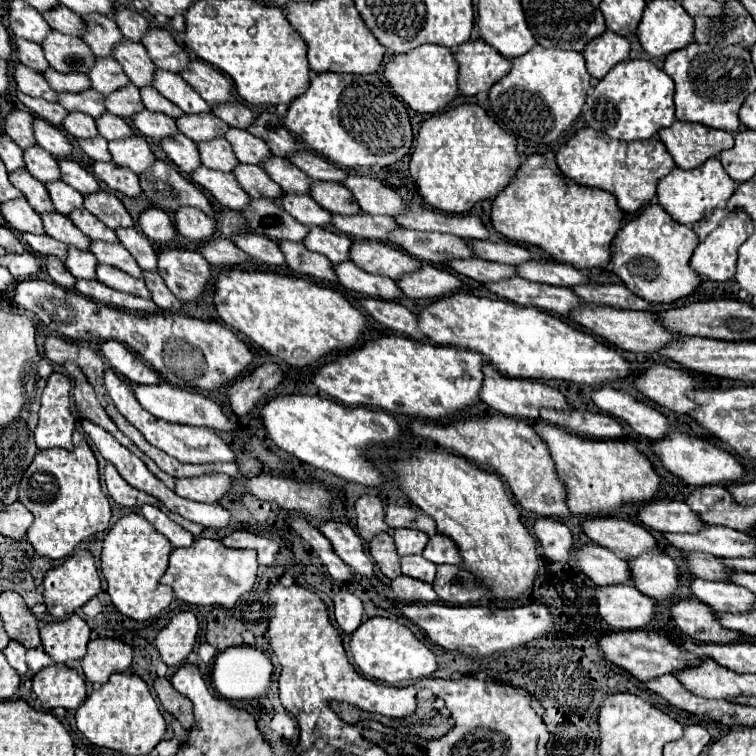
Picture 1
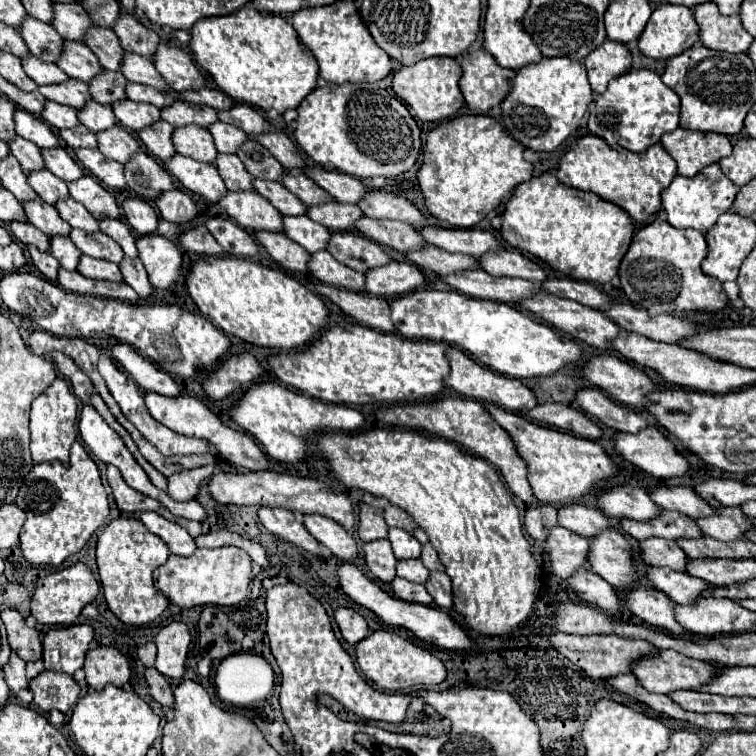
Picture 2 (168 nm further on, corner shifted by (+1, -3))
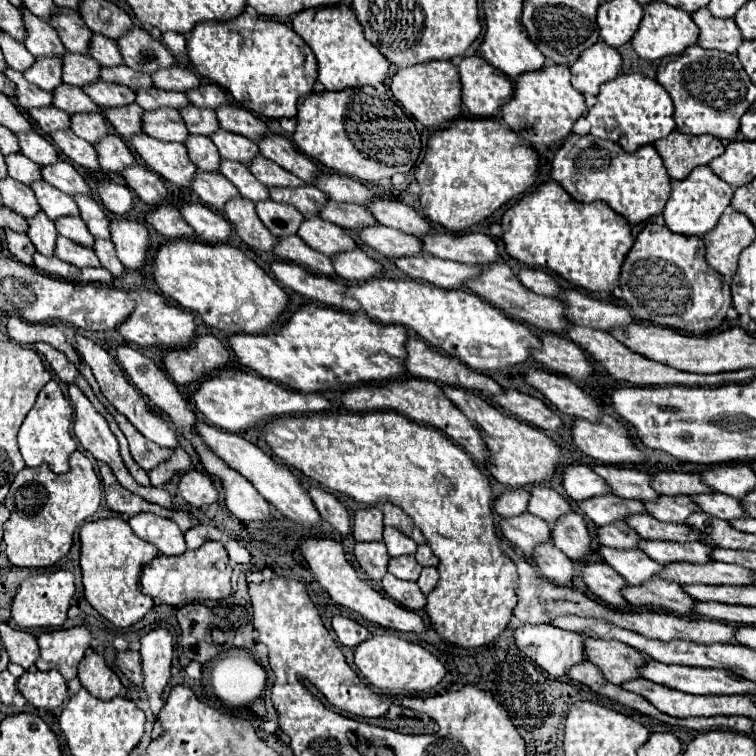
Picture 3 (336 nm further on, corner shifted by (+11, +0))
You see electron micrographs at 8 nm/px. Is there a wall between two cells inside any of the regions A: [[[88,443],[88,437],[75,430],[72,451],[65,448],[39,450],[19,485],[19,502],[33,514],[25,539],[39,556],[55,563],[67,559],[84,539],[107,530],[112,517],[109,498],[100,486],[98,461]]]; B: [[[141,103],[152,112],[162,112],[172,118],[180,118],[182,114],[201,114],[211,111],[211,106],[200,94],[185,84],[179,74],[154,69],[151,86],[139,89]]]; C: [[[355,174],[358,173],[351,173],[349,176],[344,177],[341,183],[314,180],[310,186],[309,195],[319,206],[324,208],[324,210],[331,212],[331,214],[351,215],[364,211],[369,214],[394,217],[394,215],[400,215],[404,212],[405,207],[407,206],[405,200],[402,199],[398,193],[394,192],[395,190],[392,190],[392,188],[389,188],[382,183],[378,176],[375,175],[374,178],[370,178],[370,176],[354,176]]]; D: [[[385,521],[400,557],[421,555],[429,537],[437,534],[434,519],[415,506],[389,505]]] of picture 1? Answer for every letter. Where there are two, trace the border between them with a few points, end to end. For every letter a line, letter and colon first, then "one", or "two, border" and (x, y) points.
A: one
B: two, border (151, 84), (167, 97), (184, 112)
C: two, border (340, 183), (351, 193), (352, 198), (361, 210)
D: two, border (391, 531), (397, 527), (409, 527), (422, 531), (428, 537)

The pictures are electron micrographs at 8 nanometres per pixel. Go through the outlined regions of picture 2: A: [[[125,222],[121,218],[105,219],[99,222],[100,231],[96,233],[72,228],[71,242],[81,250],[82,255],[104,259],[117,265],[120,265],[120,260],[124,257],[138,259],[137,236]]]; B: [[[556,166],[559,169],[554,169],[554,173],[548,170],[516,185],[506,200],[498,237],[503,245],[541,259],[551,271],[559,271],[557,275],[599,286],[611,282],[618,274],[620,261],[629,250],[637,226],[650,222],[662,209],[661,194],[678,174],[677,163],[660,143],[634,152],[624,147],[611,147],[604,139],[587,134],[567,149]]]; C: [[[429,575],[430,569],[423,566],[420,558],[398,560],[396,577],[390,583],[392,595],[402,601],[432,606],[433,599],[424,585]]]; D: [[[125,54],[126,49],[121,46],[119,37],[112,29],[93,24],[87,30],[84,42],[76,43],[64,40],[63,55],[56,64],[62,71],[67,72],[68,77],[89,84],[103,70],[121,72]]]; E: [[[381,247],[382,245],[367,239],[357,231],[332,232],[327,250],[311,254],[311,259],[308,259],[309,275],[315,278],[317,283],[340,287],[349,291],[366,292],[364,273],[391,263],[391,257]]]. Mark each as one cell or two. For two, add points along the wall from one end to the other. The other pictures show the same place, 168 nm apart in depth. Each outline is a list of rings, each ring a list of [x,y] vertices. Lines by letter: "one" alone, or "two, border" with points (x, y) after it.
A: two, border (100, 229), (115, 241), (126, 256)
B: two, border (554, 172), (555, 176), (568, 186), (594, 192), (600, 197), (618, 204), (637, 225)
C: two, border (396, 576), (410, 580), (423, 584)
D: two, border (84, 41), (84, 44), (97, 57), (98, 62), (104, 69)
E: two, border (326, 250), (346, 266), (363, 273)

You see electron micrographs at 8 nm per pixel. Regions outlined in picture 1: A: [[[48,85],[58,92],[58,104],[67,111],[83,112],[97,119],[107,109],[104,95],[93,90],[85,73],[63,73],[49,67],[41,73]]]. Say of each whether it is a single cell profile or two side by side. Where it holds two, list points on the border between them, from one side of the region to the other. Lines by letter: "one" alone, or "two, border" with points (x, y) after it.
A: two, border (90, 87), (82, 91), (61, 91), (59, 93)

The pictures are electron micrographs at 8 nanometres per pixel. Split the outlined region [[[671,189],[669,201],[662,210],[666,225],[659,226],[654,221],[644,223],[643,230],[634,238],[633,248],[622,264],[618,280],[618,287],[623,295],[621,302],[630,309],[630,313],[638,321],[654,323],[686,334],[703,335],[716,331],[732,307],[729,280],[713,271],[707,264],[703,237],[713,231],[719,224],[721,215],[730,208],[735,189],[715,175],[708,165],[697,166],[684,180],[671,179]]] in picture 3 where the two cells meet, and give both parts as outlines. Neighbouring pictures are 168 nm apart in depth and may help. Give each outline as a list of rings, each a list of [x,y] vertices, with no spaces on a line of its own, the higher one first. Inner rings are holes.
[[[708,165],[697,166],[684,180],[671,179],[671,189],[669,201],[662,210],[667,228],[670,232],[676,232],[677,235],[702,239],[719,224],[721,215],[730,208],[730,202],[735,193],[735,189],[715,175]]]
[[[654,221],[644,223],[642,229],[634,238],[633,248],[622,264],[618,280],[618,287],[623,295],[621,302],[630,309],[630,313],[638,321],[693,335],[716,331],[732,307],[732,293],[729,280],[713,271],[707,264],[704,240],[695,236],[677,235],[676,232],[670,232],[666,225],[659,226]]]

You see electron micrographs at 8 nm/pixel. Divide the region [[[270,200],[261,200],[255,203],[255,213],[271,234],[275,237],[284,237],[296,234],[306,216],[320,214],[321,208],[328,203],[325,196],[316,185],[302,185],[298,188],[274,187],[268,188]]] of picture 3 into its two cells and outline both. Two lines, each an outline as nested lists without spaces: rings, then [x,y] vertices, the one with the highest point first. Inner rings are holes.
[[[304,184],[298,188],[268,188],[268,192],[271,200],[297,208],[303,217],[320,214],[321,208],[328,203],[328,196],[325,196],[315,184]]]
[[[261,200],[255,203],[255,213],[271,234],[284,237],[296,234],[305,217],[297,208],[274,200]]]

